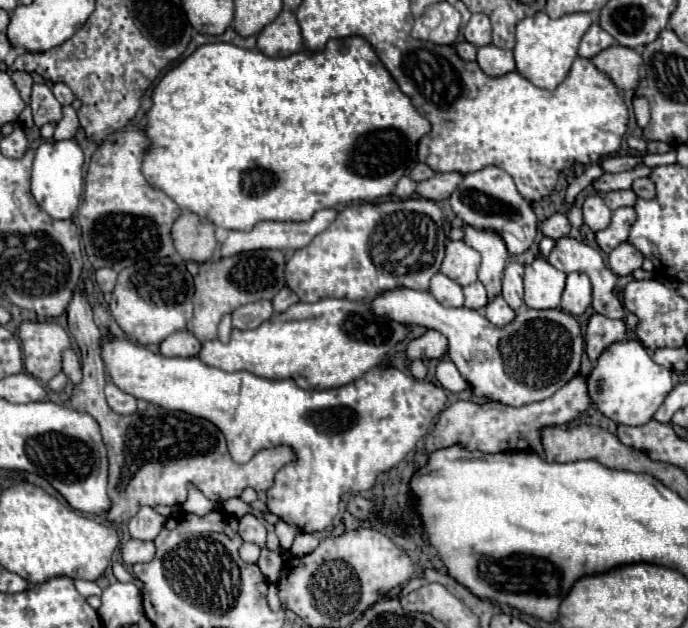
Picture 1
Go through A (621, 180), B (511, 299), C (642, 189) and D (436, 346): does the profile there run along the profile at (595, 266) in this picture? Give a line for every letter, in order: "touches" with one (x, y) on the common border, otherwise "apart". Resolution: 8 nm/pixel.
A: apart
B: apart
C: apart
D: apart

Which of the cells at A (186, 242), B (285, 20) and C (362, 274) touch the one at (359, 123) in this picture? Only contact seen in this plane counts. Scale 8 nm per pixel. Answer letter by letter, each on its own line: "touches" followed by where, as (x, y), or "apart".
A: touches (201, 218)
B: touches (278, 56)
C: touches (364, 201)

